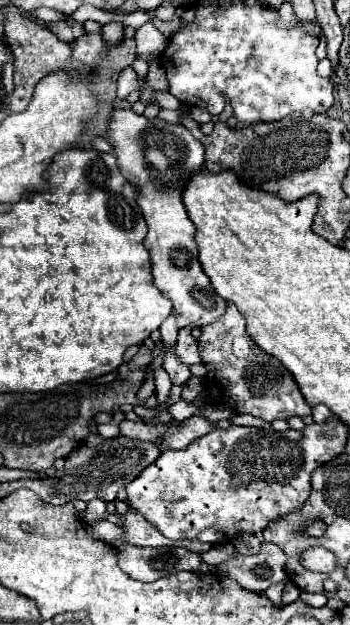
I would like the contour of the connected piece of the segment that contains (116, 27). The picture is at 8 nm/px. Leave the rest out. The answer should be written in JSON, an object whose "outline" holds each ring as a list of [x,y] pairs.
{"outline":[[[110,22],[110,24],[106,24],[106,26],[102,26],[102,36],[110,42],[110,44],[116,44],[120,38],[122,38],[122,24],[118,24],[118,22]]]}

